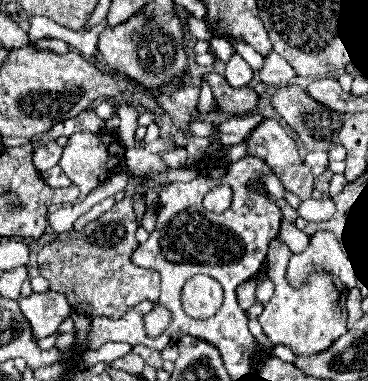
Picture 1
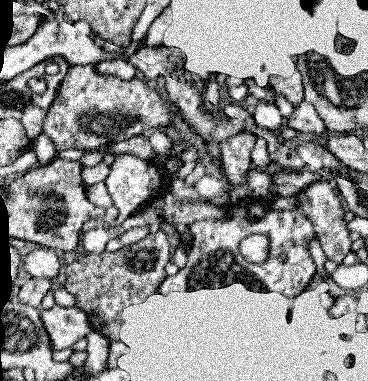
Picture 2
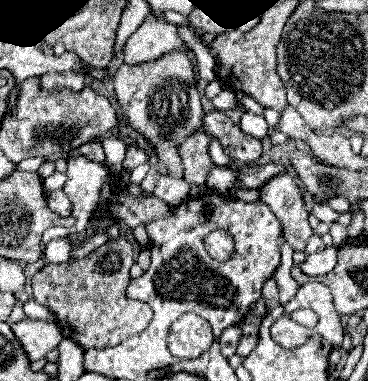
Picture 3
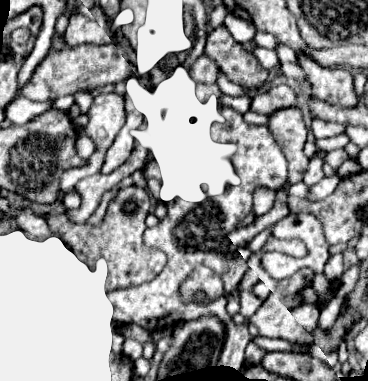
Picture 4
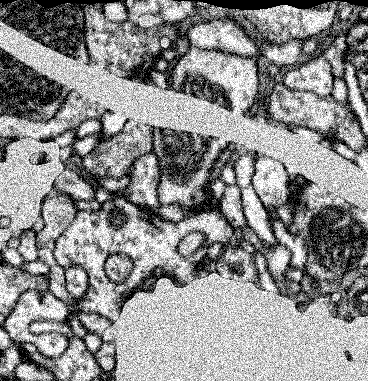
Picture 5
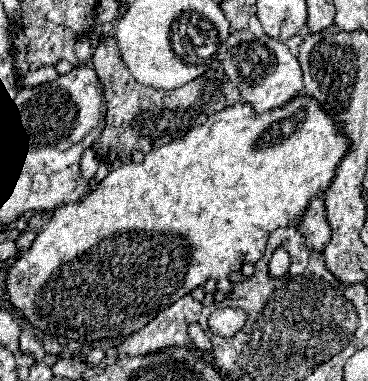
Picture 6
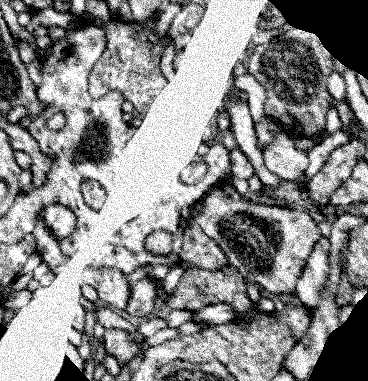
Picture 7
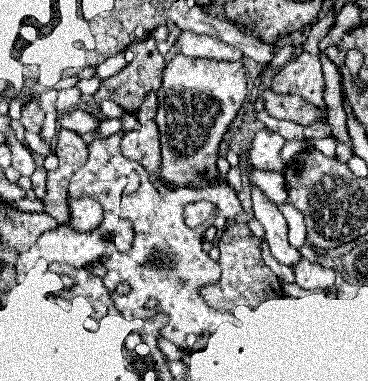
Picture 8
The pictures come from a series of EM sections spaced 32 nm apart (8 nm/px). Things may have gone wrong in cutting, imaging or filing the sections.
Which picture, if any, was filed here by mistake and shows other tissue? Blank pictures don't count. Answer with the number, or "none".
6

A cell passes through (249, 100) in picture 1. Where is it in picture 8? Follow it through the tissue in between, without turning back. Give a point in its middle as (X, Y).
(146, 69)

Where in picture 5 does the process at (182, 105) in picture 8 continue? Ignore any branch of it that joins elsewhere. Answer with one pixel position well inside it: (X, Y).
(208, 93)

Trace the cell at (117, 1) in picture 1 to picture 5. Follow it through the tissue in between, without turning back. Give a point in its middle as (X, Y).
(223, 34)

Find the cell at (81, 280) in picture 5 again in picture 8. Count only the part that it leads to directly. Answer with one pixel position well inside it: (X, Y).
(85, 213)

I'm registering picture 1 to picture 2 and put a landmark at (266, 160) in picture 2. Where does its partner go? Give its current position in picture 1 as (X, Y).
(215, 111)

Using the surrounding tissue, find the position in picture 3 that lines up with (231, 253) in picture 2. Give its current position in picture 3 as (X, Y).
(195, 250)

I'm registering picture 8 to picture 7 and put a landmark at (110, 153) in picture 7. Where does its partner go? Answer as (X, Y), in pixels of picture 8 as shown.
(167, 236)

